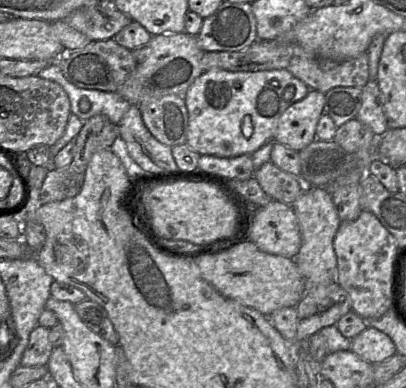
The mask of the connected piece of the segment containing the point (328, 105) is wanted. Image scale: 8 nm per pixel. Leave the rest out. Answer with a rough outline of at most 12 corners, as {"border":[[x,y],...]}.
{"border":[[335,87],[325,95],[324,113],[336,127],[356,118],[362,89]]}

